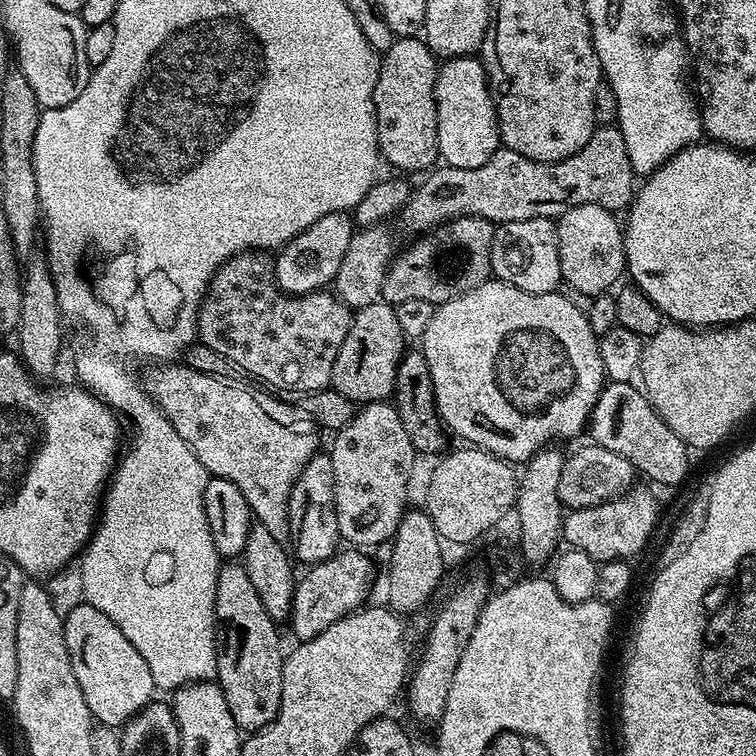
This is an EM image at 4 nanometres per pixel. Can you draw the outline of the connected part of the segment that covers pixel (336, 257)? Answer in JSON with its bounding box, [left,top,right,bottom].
[274,211,354,296]

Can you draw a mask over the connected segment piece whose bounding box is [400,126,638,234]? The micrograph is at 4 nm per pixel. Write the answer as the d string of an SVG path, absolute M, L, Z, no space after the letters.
M600 126L578 150L578 154L570 154L570 158L562 158L558 162L534 162L534 158L526 158L514 150L503 146L496 149L482 166L473 168L437 167L423 177L420 185L411 189L410 195L403 201L404 209L400 212L400 224L412 234L431 232L447 220L456 220L460 216L477 216L486 218L497 226L506 222L522 222L522 218L559 218L574 206L597 204L613 214L620 214L631 205L634 189L638 184L636 171L630 166L630 154L626 154L626 138L619 127Z

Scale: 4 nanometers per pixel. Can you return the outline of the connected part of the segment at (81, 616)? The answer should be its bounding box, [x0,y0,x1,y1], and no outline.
[64,602,157,729]

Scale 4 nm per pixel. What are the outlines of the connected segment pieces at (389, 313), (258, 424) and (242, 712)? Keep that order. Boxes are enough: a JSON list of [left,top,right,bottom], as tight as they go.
[[331,302,406,406],[142,362,321,546],[215,562,285,734]]

